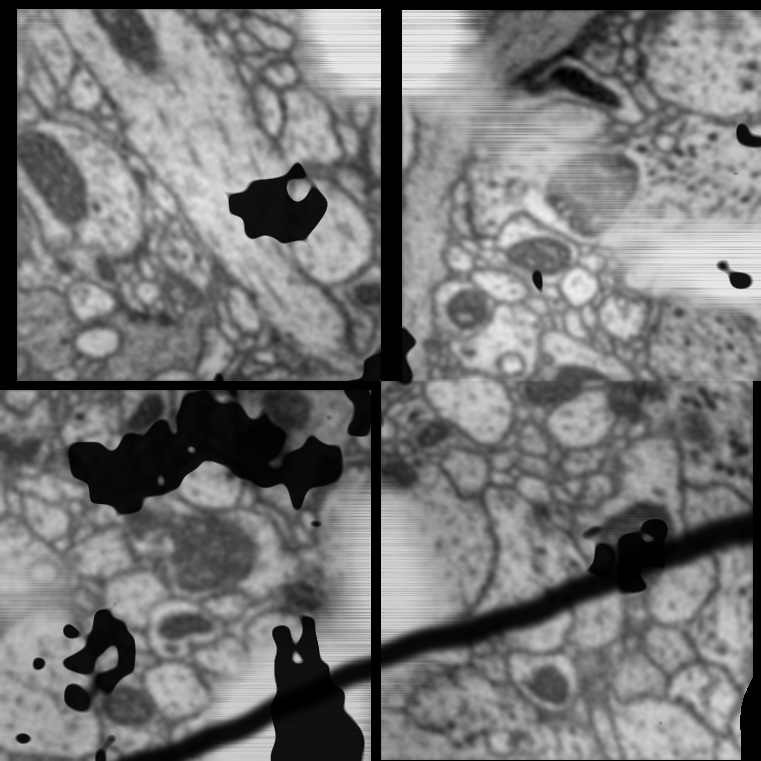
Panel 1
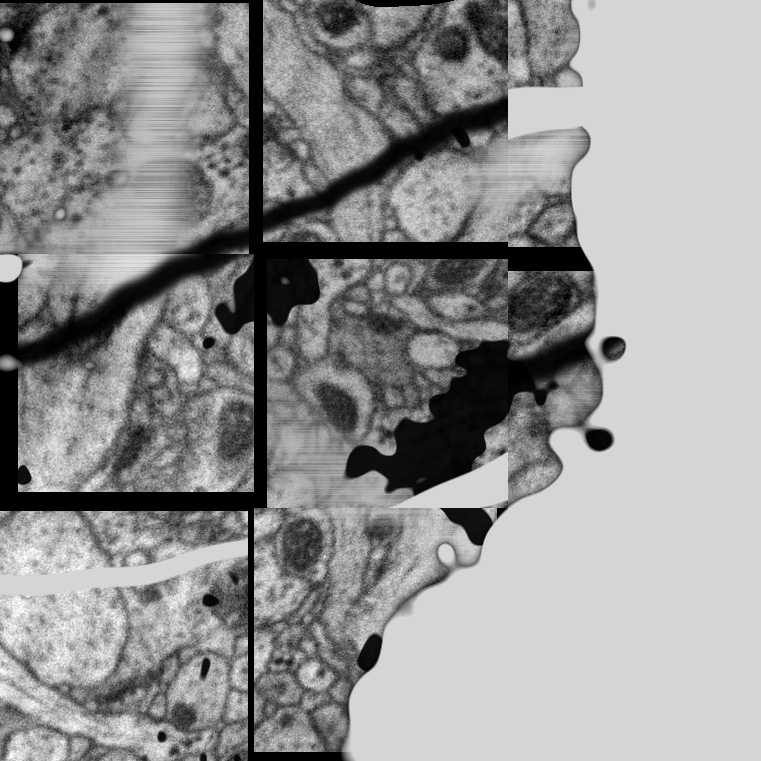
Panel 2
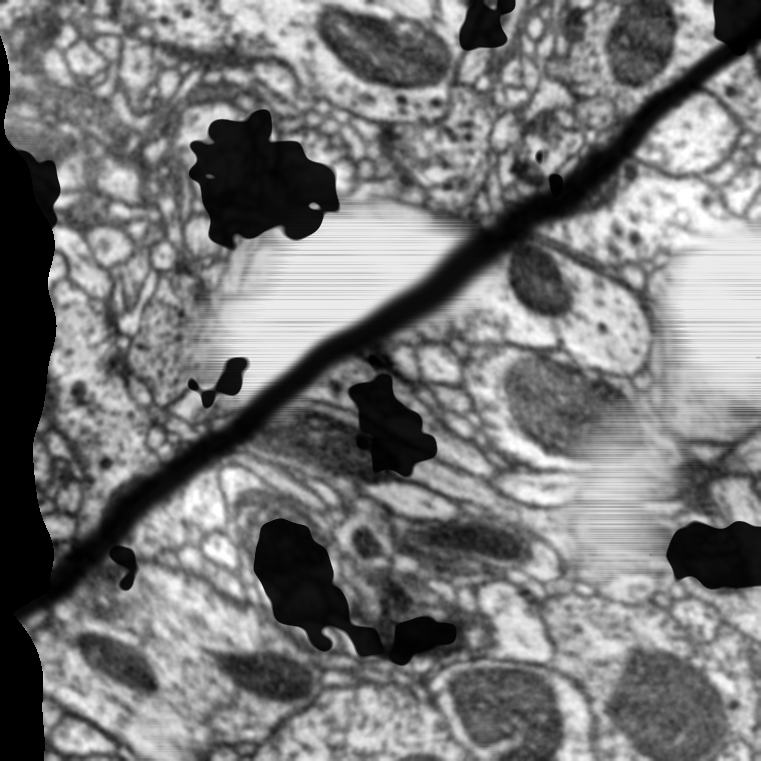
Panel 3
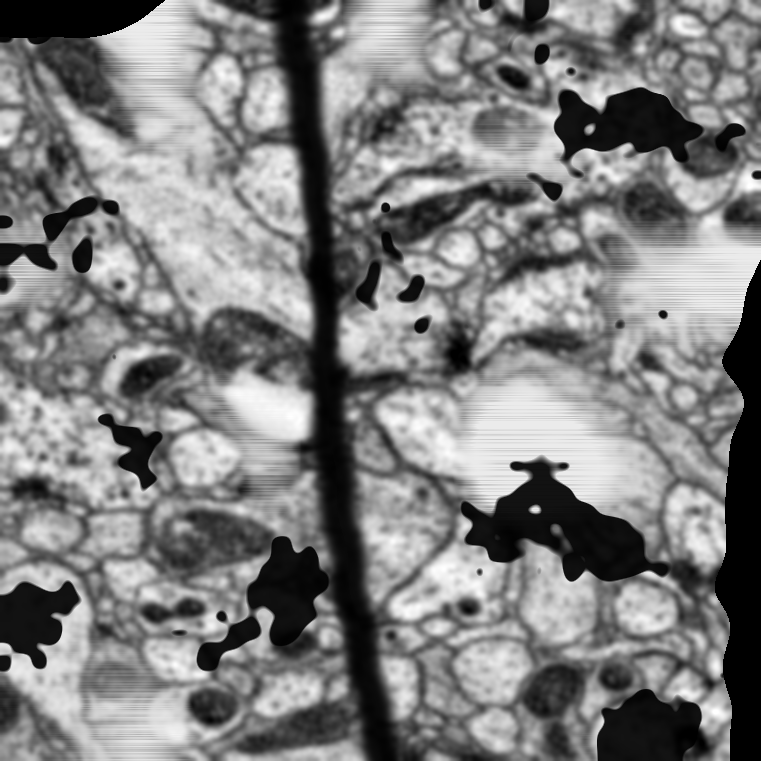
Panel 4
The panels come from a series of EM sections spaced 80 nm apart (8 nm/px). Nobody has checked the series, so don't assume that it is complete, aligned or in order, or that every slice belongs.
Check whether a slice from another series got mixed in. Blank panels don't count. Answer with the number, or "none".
3

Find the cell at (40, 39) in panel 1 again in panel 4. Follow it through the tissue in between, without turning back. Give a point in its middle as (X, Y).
(3, 89)

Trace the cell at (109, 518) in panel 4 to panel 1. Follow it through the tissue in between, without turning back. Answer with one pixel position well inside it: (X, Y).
(104, 553)

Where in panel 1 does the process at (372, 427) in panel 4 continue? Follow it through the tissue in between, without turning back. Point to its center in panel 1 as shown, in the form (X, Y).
(467, 470)

